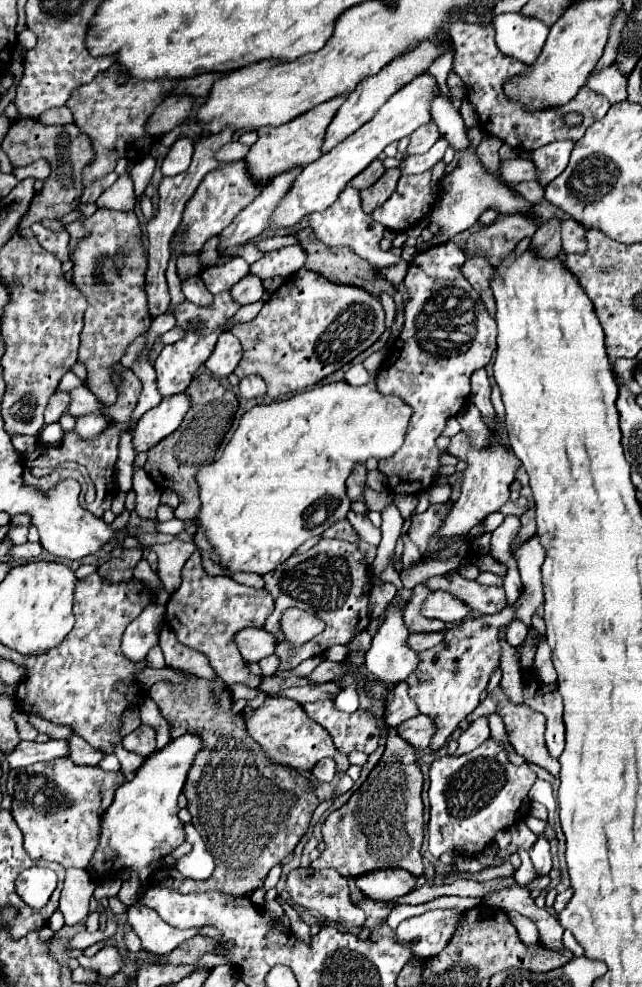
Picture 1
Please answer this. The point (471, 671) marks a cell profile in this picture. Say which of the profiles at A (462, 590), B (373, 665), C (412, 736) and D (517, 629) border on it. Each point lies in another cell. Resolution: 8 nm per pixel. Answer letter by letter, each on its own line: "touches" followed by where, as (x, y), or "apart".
A: touches (495, 612)
B: touches (416, 667)
C: touches (433, 725)
D: touches (508, 626)

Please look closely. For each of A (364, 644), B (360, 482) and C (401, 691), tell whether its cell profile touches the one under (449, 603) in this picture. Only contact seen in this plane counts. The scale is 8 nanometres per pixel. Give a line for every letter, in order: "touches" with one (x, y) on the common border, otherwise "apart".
A: apart
B: apart
C: apart

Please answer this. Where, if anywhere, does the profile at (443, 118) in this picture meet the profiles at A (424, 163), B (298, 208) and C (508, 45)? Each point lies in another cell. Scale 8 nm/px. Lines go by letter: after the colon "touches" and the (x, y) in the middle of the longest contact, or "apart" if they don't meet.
A: touches (445, 139)
B: touches (431, 107)
C: apart

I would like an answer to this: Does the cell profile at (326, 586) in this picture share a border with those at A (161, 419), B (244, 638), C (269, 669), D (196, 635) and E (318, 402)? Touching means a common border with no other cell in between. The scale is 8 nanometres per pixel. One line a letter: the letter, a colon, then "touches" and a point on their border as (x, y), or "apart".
A: apart
B: touches (273, 637)
C: touches (279, 662)
D: touches (273, 605)
E: touches (277, 566)

